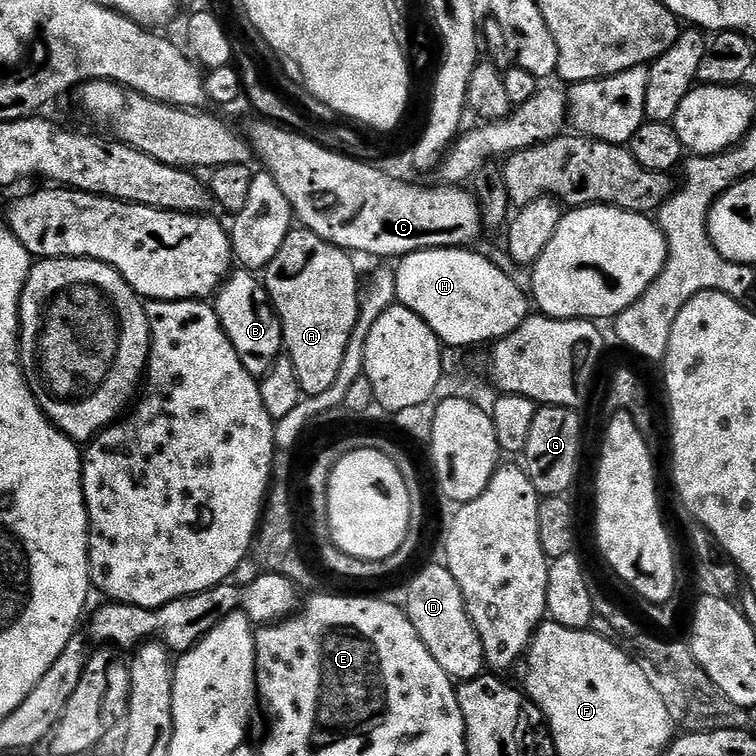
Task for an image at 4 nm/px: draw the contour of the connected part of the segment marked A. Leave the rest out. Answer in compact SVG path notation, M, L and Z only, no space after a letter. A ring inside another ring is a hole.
M293 230L282 242L282 250L263 269L262 283L281 322L283 351L293 363L305 397L330 390L334 378L338 378L346 346L350 346L362 299L362 280L356 277L352 260L343 248L318 238L318 234Z

